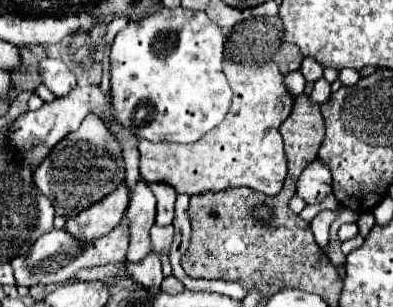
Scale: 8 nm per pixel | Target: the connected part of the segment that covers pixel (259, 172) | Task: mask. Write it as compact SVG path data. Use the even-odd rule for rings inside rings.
M225 61L225 75L227 75L227 81L231 85L231 91L233 91L233 105L227 113L227 117L223 119L221 125L217 125L213 131L209 131L207 135L203 135L199 141L195 143L189 143L189 145L181 145L181 143L169 143L169 145L161 145L161 143L151 143L147 139L139 139L139 153L141 153L141 177L149 183L157 183L157 181L163 181L163 183L169 183L175 187L177 193L187 193L187 195L199 195L203 191L221 191L221 189L229 189L229 187L251 187L255 191L261 191L269 197L277 195L283 187L283 179L287 175L287 159L285 159L285 153L283 153L283 139L281 139L281 133L279 133L279 125L289 117L291 113L291 107L293 107L293 97L291 93L285 89L283 85L283 75L279 71L279 67L275 63L263 63L263 65L241 65L241 63L235 63L235 61Z

